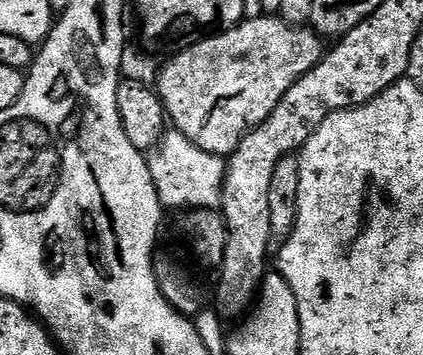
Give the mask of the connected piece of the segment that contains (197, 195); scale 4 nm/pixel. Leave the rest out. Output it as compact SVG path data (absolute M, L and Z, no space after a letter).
M178 131L163 134L163 142L150 154L149 164L159 201L168 209L190 211L193 209L218 210L223 204L224 158L209 151L201 151Z

